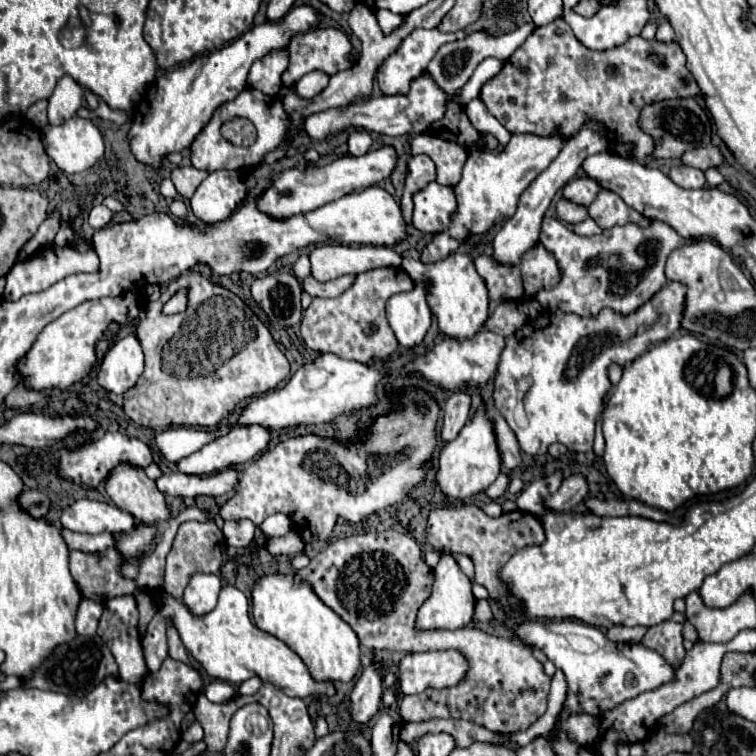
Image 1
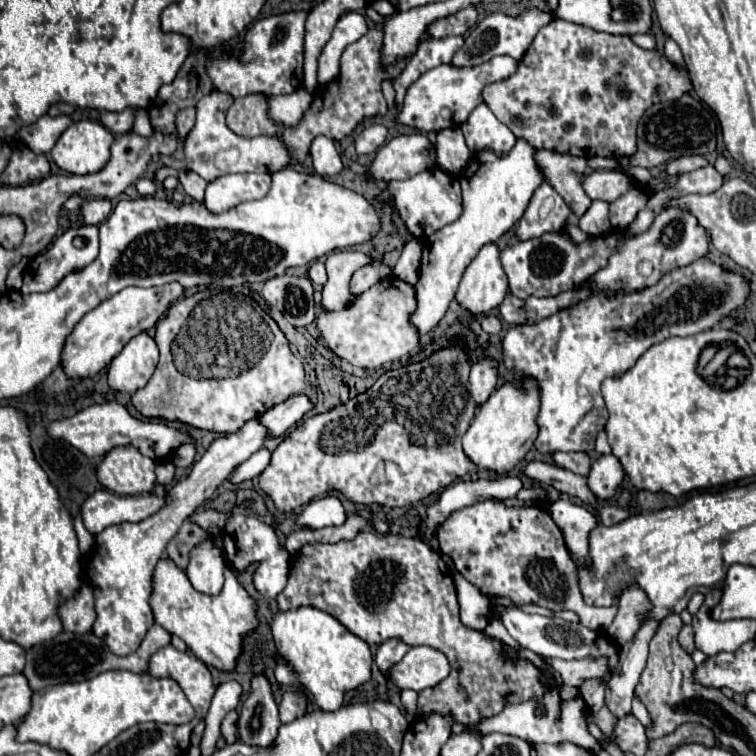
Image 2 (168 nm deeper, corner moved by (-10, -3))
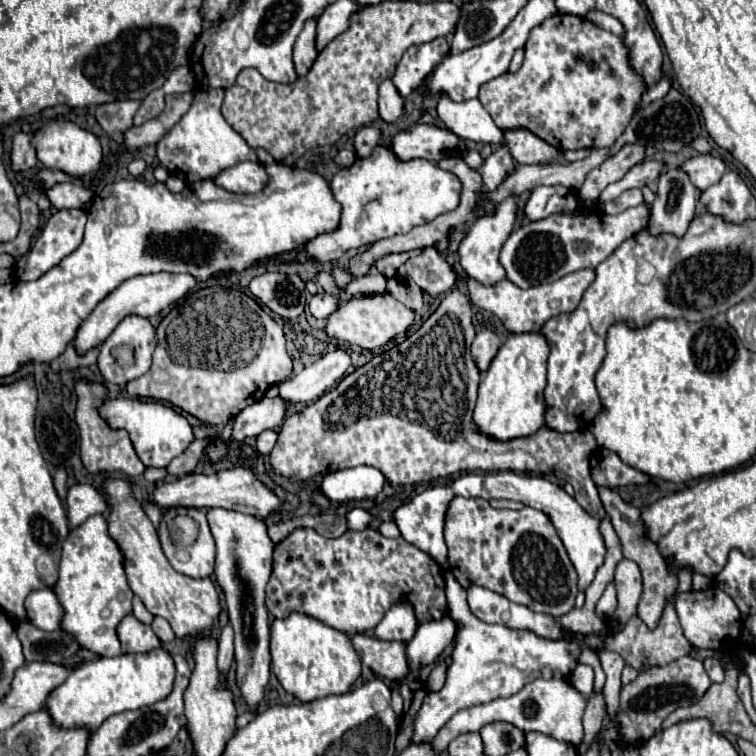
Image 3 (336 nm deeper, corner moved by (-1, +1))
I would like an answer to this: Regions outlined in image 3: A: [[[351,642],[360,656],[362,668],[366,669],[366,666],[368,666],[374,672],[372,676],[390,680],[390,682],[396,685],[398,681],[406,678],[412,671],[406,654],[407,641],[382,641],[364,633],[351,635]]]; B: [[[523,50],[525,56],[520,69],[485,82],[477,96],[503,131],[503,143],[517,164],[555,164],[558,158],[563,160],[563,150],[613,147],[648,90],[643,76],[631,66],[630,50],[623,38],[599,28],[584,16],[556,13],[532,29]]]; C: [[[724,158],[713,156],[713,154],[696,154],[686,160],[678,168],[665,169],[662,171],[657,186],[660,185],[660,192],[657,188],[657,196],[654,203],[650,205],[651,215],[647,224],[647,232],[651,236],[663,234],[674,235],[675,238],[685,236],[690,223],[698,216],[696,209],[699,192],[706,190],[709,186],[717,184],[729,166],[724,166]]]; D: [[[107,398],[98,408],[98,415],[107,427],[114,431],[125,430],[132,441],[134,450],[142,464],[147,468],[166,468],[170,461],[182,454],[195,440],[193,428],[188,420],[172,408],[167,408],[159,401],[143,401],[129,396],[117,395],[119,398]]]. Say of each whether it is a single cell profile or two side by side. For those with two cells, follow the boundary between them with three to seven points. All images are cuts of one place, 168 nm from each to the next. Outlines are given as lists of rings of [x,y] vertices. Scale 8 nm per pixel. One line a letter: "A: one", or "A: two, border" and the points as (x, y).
A: one
B: two, border (503, 131), (508, 129), (527, 129), (561, 151)
C: two, border (678, 169), (688, 176), (698, 193)
D: one

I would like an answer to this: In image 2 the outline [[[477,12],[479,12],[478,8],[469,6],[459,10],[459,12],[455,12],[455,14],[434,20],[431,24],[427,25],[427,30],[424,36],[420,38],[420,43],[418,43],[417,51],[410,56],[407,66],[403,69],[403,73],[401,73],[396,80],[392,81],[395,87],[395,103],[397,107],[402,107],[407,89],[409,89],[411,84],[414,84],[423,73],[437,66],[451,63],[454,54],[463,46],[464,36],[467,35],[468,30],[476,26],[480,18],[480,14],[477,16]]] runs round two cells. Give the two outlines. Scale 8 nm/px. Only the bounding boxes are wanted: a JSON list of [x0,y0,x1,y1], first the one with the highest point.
[[420,6,480,41],[392,36,464,107]]

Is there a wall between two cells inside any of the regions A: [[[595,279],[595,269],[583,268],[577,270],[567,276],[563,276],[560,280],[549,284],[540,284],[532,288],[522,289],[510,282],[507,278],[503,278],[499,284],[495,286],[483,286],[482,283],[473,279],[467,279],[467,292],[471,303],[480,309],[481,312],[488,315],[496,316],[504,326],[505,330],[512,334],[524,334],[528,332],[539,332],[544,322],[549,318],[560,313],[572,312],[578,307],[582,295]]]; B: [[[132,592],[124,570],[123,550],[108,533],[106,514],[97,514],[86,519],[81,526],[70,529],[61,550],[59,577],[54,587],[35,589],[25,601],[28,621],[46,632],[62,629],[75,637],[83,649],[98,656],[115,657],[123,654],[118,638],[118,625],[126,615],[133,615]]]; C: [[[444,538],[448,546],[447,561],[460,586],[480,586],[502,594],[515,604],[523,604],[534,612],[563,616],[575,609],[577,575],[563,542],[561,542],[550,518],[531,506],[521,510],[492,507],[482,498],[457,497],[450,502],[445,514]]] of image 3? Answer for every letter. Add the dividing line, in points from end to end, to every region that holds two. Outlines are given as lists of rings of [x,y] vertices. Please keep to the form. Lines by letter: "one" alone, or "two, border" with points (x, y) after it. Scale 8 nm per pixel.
A: one
B: two, border (54, 587), (54, 593), (62, 607), (61, 628)
C: one

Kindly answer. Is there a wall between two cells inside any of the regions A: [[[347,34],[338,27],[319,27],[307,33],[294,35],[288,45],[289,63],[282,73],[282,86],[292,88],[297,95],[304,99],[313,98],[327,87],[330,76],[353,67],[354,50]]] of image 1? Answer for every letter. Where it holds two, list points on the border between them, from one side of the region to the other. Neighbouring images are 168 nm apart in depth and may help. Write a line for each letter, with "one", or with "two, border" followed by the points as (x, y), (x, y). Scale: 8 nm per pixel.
A: two, border (329, 76), (323, 70), (312, 69), (292, 88)

